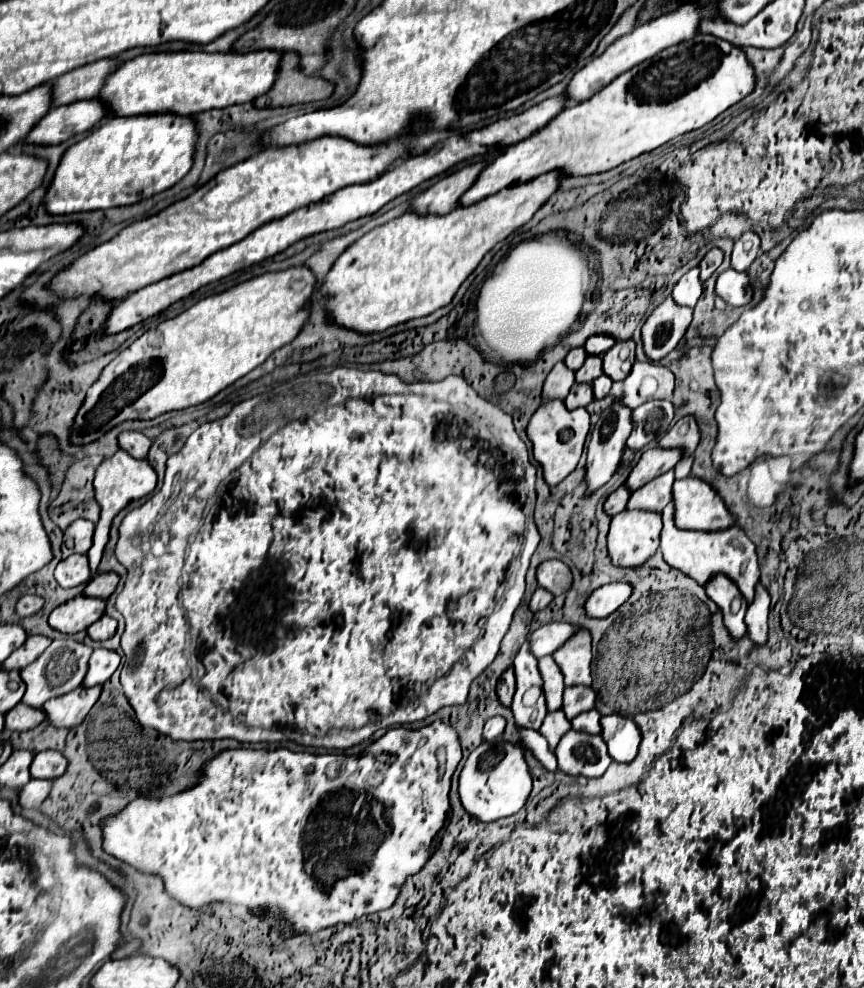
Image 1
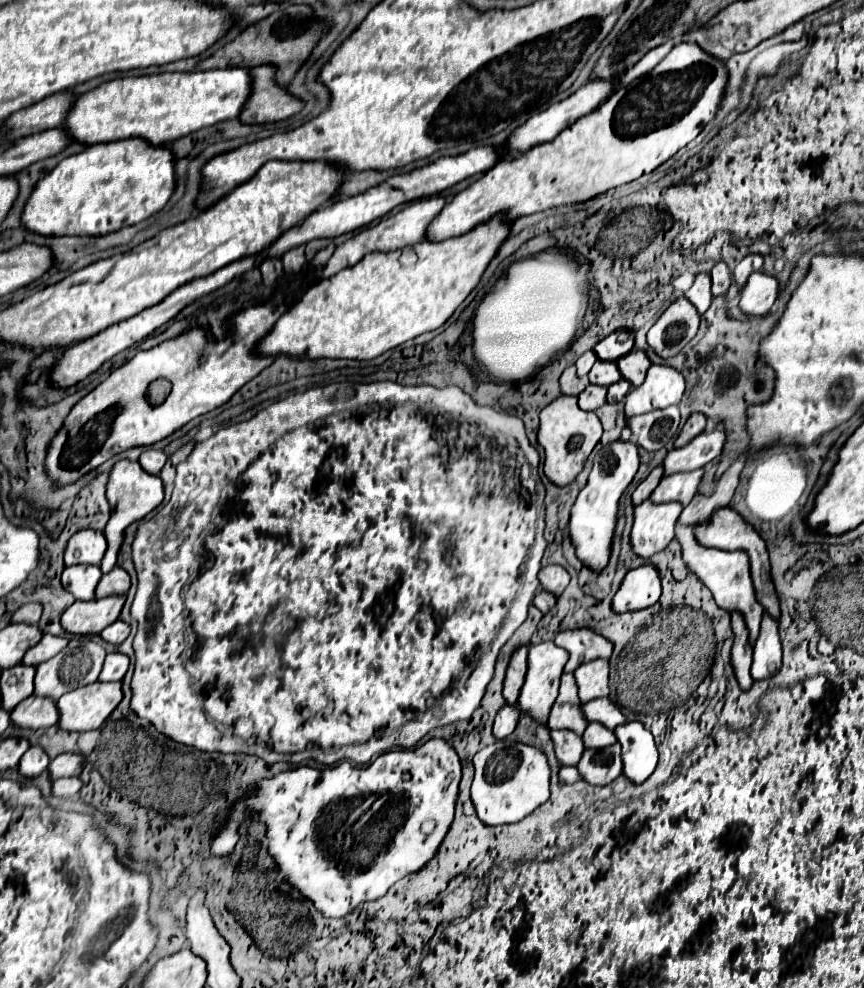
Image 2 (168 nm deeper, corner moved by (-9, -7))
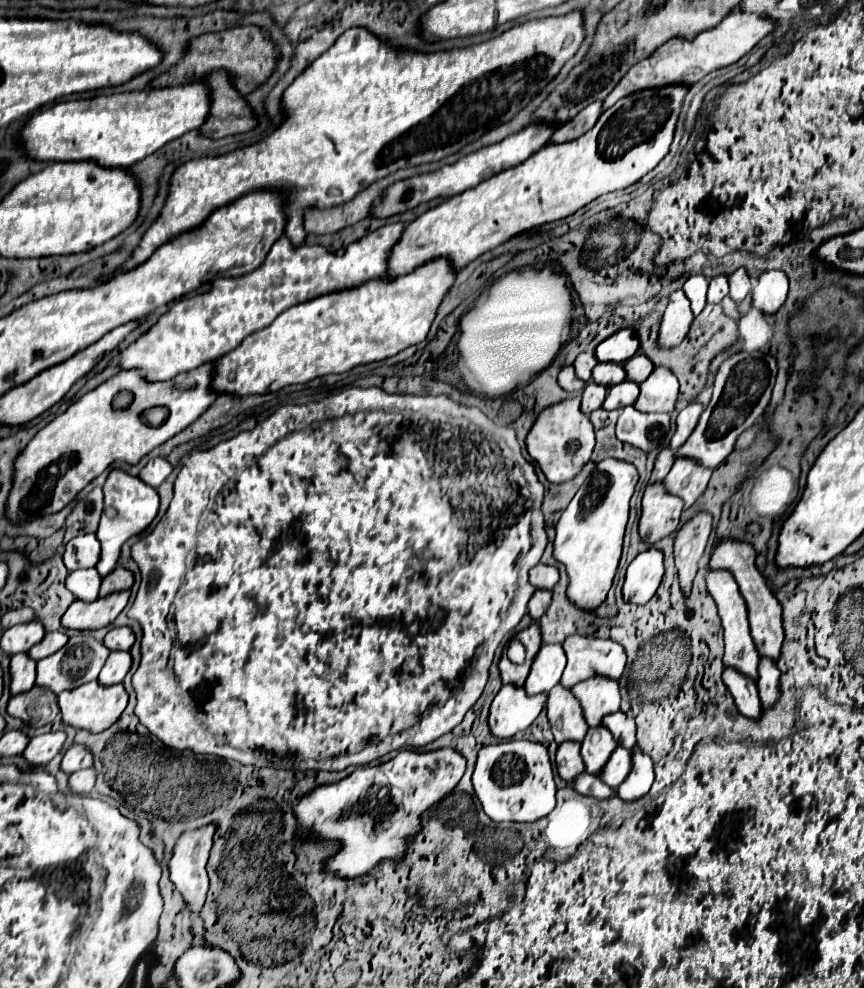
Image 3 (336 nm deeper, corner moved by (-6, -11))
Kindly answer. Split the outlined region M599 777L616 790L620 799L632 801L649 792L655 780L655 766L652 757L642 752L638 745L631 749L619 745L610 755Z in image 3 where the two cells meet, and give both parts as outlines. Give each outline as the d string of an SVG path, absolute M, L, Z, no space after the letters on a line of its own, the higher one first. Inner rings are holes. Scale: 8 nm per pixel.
M619 745L610 755L610 759L603 767L603 771L599 773L600 780L610 788L617 790L618 786L628 776L631 767L631 749Z
M638 745L631 748L631 770L616 790L617 796L625 801L645 796L655 780L655 766L652 757L642 752Z

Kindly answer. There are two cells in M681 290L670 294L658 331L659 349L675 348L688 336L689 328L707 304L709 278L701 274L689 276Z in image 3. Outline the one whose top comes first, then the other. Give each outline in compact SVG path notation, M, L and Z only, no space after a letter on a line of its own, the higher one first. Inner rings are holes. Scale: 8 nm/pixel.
M701 274L689 276L683 284L681 290L684 291L686 298L690 300L691 310L694 317L698 316L704 310L707 304L707 291L709 287L709 278Z
M676 290L669 296L658 331L656 345L659 349L675 348L682 343L695 318L683 290Z

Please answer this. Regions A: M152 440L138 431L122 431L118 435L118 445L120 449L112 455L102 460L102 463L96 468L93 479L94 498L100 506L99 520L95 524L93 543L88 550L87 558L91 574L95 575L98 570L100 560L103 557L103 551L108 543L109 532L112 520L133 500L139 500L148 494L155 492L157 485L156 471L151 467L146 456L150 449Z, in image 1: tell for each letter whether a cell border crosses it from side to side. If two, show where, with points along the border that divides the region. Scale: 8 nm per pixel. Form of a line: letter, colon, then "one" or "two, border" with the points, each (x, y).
A: two, border (121, 448), (136, 458), (145, 459)

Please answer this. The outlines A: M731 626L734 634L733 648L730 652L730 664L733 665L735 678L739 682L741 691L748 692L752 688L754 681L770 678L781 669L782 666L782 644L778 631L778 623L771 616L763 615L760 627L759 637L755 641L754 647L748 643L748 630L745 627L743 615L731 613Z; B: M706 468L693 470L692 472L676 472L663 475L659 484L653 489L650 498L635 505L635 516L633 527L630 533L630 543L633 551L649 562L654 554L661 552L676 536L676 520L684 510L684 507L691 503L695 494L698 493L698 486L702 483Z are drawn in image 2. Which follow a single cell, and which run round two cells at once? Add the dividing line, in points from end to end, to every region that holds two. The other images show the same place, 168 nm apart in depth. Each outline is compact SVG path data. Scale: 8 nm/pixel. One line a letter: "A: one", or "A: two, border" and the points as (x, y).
A: two, border (753, 647), (749, 673), (754, 680)
B: two, border (649, 499), (653, 499), (657, 503), (677, 501), (684, 506)

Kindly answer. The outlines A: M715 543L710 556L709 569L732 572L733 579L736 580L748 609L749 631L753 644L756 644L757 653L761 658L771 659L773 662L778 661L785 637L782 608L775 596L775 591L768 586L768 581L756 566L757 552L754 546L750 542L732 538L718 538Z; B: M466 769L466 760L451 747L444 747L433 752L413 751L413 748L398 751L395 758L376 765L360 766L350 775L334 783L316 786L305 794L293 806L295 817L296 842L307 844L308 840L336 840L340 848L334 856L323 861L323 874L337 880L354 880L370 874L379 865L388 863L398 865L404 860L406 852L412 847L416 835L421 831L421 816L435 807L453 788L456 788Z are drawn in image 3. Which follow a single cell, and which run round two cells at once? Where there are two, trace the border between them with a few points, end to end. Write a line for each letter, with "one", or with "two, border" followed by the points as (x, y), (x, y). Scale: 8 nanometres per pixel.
A: one
B: one

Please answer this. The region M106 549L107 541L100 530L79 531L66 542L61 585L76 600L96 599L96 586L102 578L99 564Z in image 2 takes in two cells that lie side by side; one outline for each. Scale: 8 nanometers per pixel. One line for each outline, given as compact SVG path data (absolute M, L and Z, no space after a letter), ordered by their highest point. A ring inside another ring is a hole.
M100 530L79 531L66 542L64 565L99 565L107 549L107 541Z
M85 564L66 566L60 576L63 588L79 601L96 599L96 586L101 578L99 565Z

